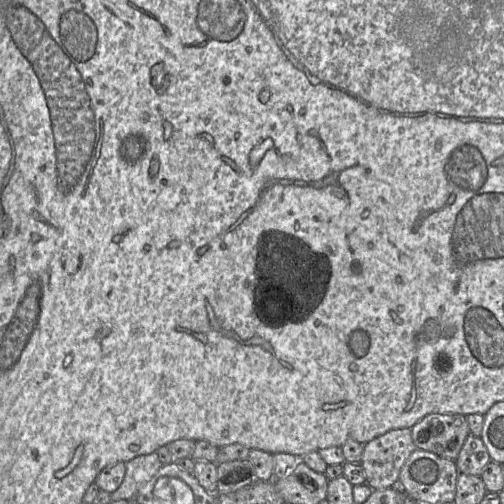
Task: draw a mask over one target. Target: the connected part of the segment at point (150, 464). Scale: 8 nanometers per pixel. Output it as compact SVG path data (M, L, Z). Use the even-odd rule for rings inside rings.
M156 452L138 456L125 464L126 472L124 479L119 488L111 493L111 501L134 499L138 491L163 466Z

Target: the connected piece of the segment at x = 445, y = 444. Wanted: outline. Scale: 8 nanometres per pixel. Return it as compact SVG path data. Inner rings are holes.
M429 414L411 428L412 440L417 449L456 460L470 434L466 415Z

